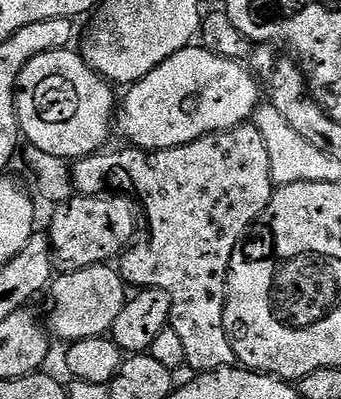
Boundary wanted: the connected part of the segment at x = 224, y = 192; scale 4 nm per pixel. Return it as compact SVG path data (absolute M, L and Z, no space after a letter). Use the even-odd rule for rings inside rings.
M248 121L239 127L206 135L197 141L173 149L111 150L86 155L70 170L72 185L80 196L123 196L141 208L141 230L121 256L121 264L123 263L121 274L124 280L135 289L152 287L169 293L171 302L169 326L181 336L188 367L192 367L196 373L202 373L236 366L233 345L229 345L229 337L225 333L227 274L233 249L237 249L244 235L261 217L273 194L269 153L265 149L265 140L262 139L261 133L255 128L254 122Z

